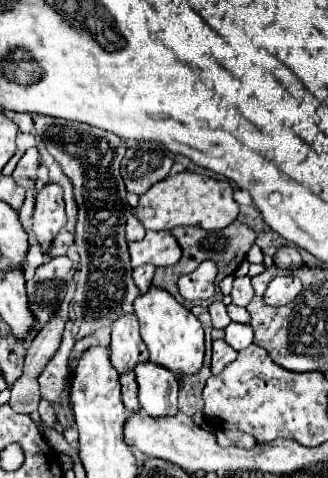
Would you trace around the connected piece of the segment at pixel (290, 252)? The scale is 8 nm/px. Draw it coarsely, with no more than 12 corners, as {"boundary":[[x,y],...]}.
{"boundary":[[283,246],[273,256],[275,266],[295,270],[303,266],[295,246]]}

